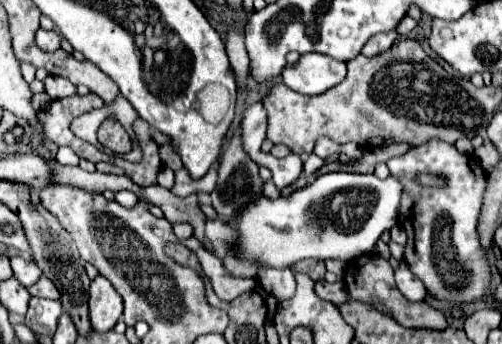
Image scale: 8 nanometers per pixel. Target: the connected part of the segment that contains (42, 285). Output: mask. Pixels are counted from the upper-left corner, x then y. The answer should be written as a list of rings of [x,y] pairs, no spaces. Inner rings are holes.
[[[41,276],[33,286],[27,288],[27,292],[31,296],[43,296],[43,298],[51,298],[51,300],[59,298],[59,290],[55,288],[55,284],[47,276]],[[47,292],[53,292],[53,294],[47,294]]]

